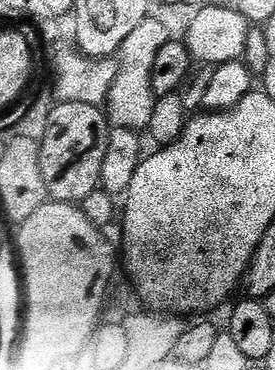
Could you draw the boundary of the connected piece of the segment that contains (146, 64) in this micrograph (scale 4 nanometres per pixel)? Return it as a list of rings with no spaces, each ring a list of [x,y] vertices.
[[[147,17],[146,21],[124,40],[121,50],[116,57],[118,59],[118,71],[116,72],[116,84],[112,84],[112,92],[106,97],[104,113],[111,127],[132,129],[137,132],[146,132],[149,121],[152,120],[152,112],[156,101],[154,93],[154,65],[156,56],[164,44],[172,40],[168,29],[156,20]]]

